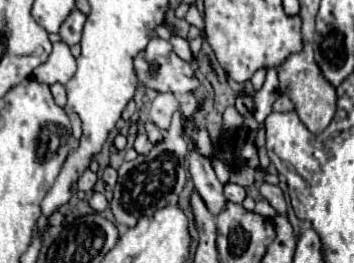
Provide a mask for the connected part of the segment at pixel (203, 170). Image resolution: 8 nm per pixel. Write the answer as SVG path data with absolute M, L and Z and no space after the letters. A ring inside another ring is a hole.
M195 148L187 154L187 158L189 158L189 173L193 178L193 184L195 184L197 192L201 194L201 198L207 204L209 212L217 216L225 206L223 184L217 180L209 158L199 156Z

